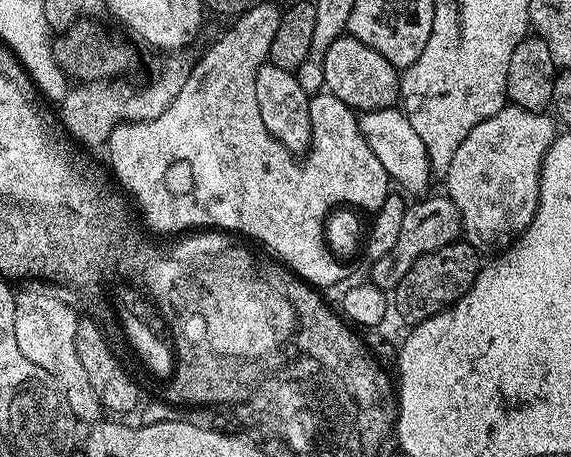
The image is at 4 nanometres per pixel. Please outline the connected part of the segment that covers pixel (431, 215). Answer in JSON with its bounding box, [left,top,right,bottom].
[370,194,460,290]

